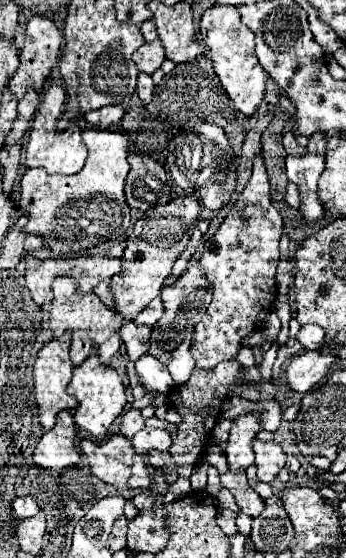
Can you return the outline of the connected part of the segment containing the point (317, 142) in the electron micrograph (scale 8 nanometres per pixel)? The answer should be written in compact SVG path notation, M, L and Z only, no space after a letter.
M320 132L312 134L306 150L308 150L308 152L324 152L324 150L326 150L326 138L324 138L324 134L320 134Z

